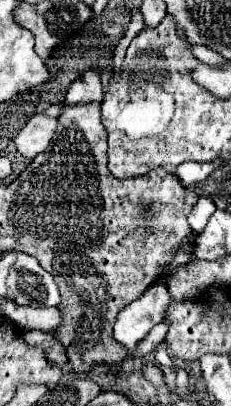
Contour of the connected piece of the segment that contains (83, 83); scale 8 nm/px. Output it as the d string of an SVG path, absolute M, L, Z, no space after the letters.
M87 71L77 81L71 83L65 105L73 107L73 105L81 105L81 103L101 103L101 101L103 101L103 89L101 89L101 81L99 81L99 73Z

